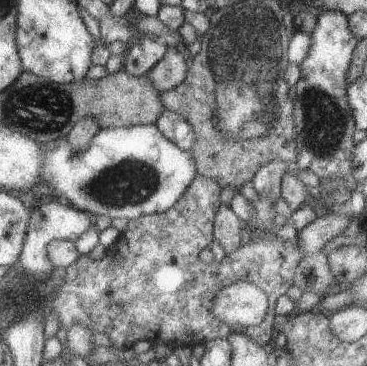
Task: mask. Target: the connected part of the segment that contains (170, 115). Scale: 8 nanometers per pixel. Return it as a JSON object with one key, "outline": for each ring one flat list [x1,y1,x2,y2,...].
{"outline":[[165,109,155,124,165,136,183,150,192,150,196,141,193,125,177,111]]}

